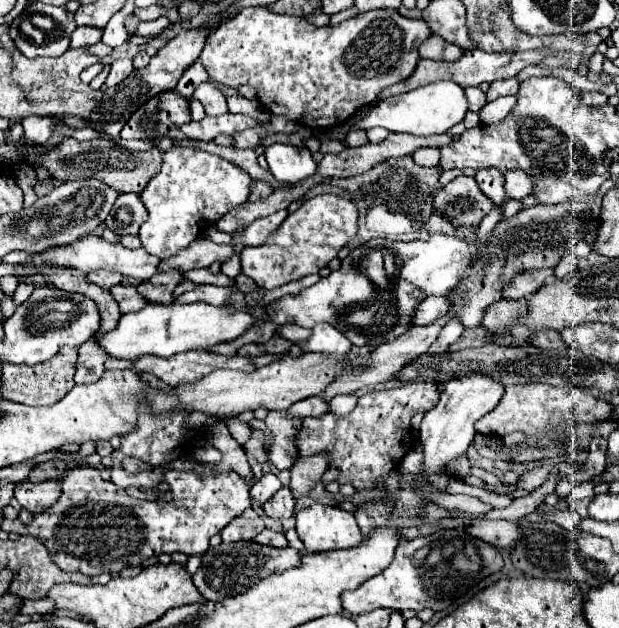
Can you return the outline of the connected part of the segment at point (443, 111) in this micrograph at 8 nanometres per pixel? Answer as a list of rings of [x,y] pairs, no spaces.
[[[441,80],[441,82],[421,86],[407,94],[399,94],[399,96],[393,96],[385,102],[371,106],[367,116],[359,118],[353,124],[343,124],[343,132],[347,134],[351,128],[369,130],[369,128],[381,126],[381,128],[387,128],[389,132],[407,132],[413,136],[433,136],[433,134],[447,132],[451,126],[461,122],[465,114],[467,114],[467,98],[465,98],[463,88],[457,86],[455,82]]]

